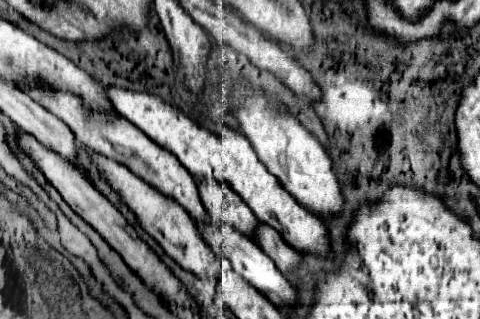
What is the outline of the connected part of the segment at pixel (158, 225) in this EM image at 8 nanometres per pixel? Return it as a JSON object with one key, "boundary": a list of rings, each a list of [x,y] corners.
{"boundary":[[[92,151],[92,157],[98,163],[98,167],[104,171],[106,181],[120,193],[122,201],[136,213],[142,229],[146,233],[150,233],[162,245],[162,249],[182,269],[186,269],[186,271],[190,271],[194,275],[200,275],[200,277],[204,277],[208,281],[218,281],[222,277],[222,263],[220,263],[220,259],[214,255],[214,251],[210,249],[210,245],[202,239],[198,227],[192,225],[194,221],[190,219],[190,215],[180,205],[176,205],[176,201],[160,195],[154,187],[148,187],[148,183],[140,181],[124,165],[120,165],[120,163],[116,163],[112,159],[106,159],[106,157],[102,157],[102,155],[98,155],[94,151]]]}

